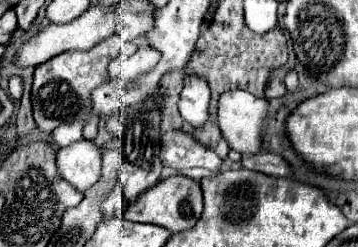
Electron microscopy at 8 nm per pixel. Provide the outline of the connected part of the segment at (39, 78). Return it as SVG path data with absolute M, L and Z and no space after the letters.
M108 37L106 41L100 41L98 45L94 45L94 49L90 49L90 51L62 53L58 57L42 63L40 67L36 67L34 83L32 83L32 107L34 107L36 125L42 131L50 133L60 123L70 123L74 119L86 119L84 139L92 141L96 137L98 117L94 117L90 113L92 111L90 93L94 87L98 87L106 81L106 67L110 63L110 59L116 57L116 53L120 53L120 47L116 51L116 41L110 41L110 37Z

